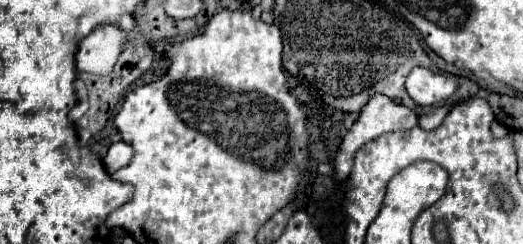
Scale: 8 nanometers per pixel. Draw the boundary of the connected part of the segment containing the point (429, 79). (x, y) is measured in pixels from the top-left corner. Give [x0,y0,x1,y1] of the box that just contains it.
[406,67,458,107]

